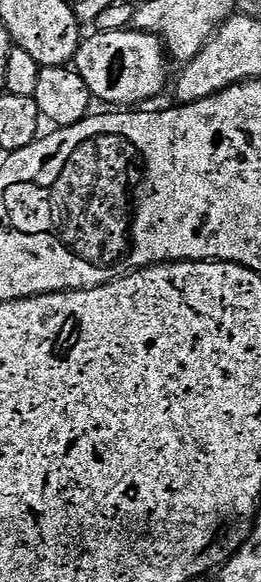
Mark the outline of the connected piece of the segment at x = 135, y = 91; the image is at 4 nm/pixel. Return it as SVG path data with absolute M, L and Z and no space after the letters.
M101 30L80 41L73 59L73 69L85 80L92 99L112 102L115 108L135 108L147 104L163 89L168 89L168 55L152 35L143 30Z

